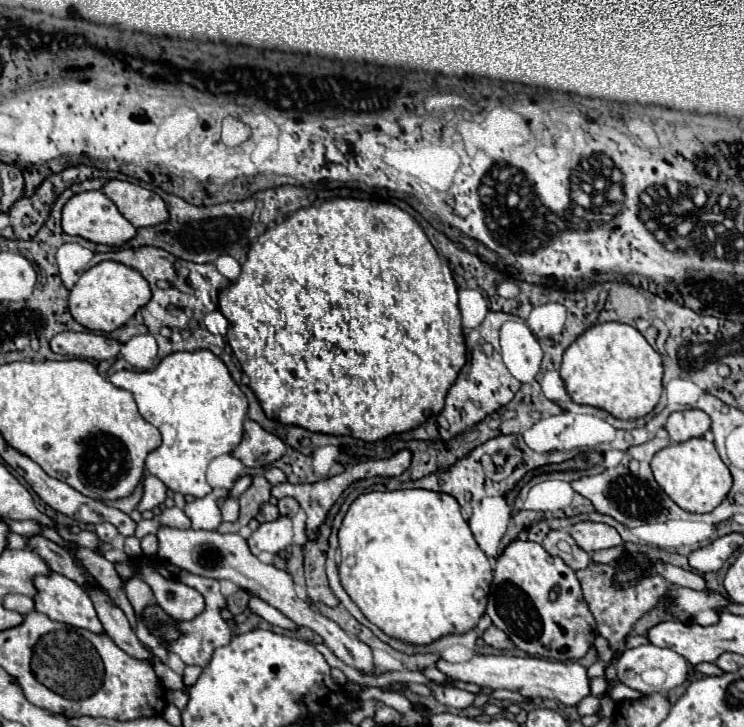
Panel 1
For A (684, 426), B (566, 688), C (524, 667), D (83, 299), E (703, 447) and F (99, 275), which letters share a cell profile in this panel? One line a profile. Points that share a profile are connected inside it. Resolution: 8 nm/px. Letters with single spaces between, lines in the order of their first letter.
A
B C
D F
E

